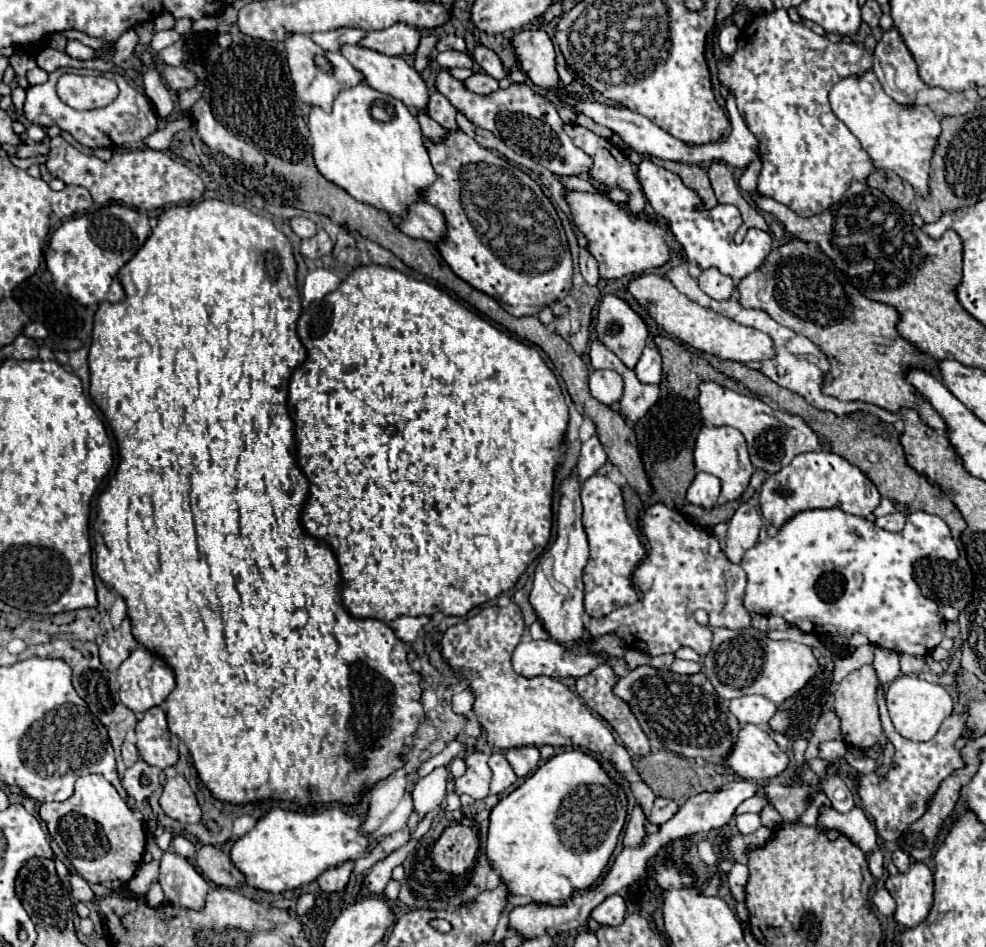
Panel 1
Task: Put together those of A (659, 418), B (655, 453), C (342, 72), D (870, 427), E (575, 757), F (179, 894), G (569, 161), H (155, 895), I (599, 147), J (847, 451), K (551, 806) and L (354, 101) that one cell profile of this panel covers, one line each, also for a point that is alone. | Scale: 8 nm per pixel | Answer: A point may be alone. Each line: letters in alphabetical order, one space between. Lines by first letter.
A B
C
D J
E K
F
G
H
I
L

